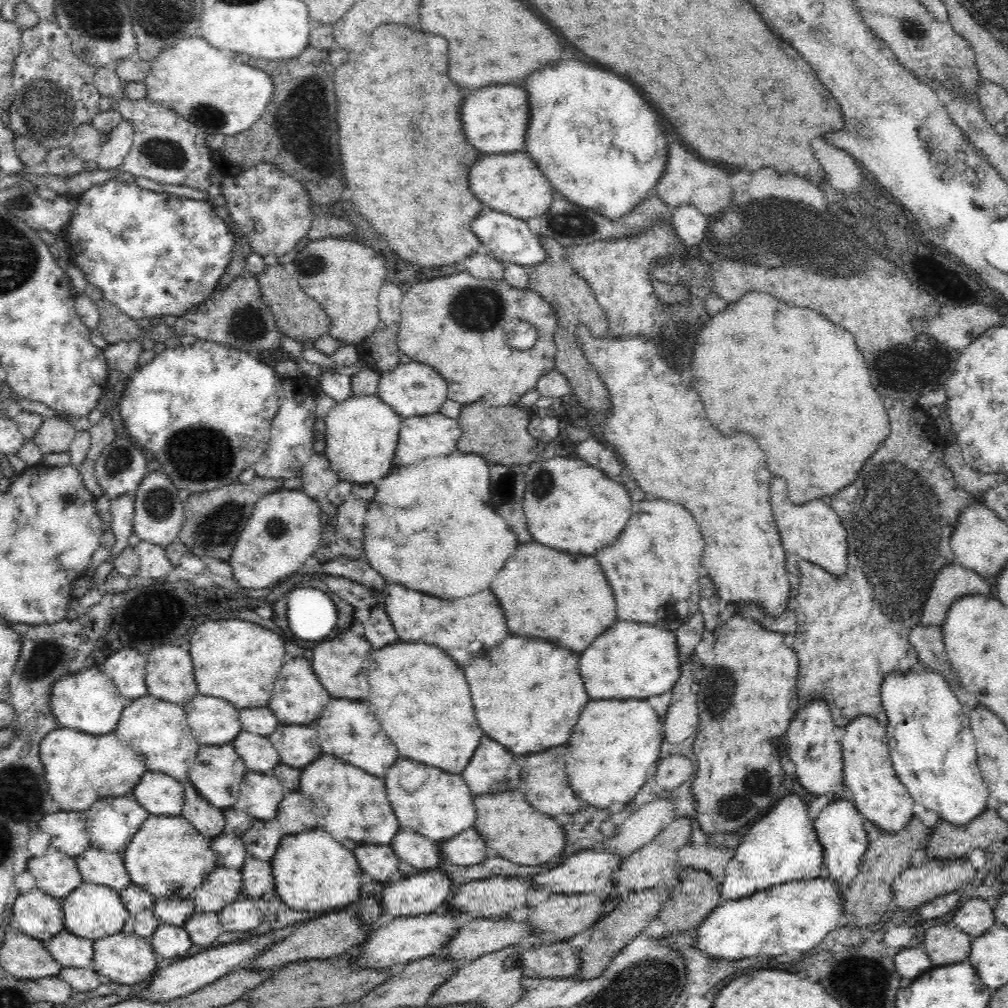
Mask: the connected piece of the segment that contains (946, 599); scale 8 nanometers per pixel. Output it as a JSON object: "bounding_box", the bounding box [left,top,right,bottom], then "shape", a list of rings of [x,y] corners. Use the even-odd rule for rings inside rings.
{"bounding_box":[920,562,992,625],"shape":[[[952,562],[936,575],[927,601],[924,603],[920,624],[938,625],[944,622],[950,605],[964,595],[992,596],[990,584],[976,571]]]}

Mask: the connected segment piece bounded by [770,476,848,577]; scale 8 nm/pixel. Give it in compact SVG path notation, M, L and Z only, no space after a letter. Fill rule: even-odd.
M778 476L772 480L770 500L772 500L780 540L784 547L787 569L799 576L799 560L807 560L824 568L832 575L841 577L846 572L848 564L848 536L836 512L821 498L804 504L793 503L789 499L786 482Z

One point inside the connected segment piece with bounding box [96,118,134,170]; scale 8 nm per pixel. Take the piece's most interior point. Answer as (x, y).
(120, 139)

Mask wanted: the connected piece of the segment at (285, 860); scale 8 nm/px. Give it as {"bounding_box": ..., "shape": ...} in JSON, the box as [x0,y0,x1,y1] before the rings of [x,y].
{"bounding_box":[271,830,364,911],"shape":[[[310,830],[296,836],[285,835],[271,860],[276,894],[284,904],[296,910],[316,911],[346,909],[359,901],[364,872],[352,850],[332,840],[324,830]]]}

